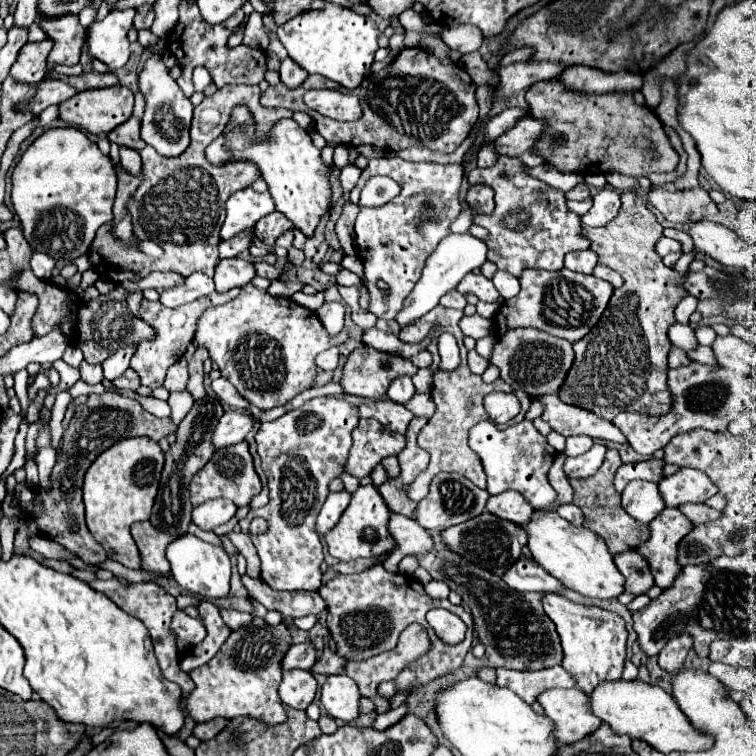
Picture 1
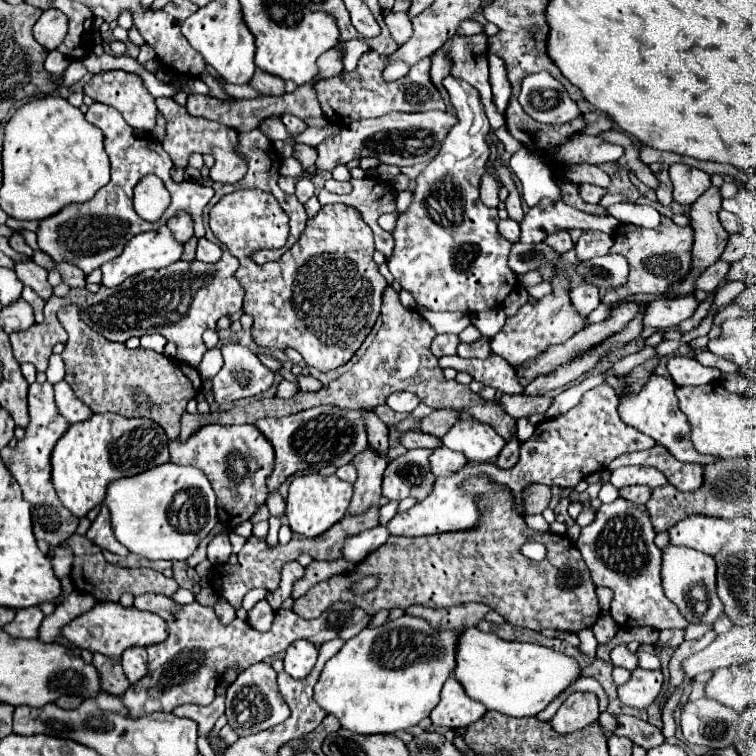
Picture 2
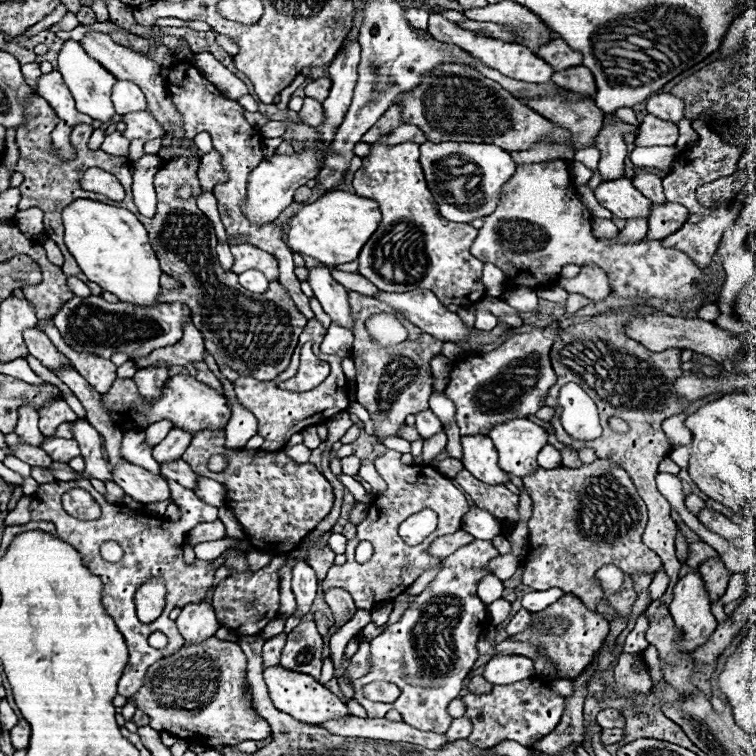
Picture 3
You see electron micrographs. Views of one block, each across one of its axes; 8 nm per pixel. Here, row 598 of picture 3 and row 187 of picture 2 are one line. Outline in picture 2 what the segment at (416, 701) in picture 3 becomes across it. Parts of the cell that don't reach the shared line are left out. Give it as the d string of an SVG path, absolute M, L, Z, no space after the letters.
M446 76L442 84L448 90L450 102L454 104L460 120L446 136L438 156L418 174L413 200L406 212L398 217L396 228L392 232L396 246L388 258L388 268L394 280L398 280L404 290L412 292L418 306L424 306L432 312L478 314L500 306L512 288L516 288L518 278L506 264L510 242L496 232L498 214L494 208L484 206L480 200L480 178L490 156L484 136L490 132L490 124L486 120L478 90L464 80L454 80L454 76Z

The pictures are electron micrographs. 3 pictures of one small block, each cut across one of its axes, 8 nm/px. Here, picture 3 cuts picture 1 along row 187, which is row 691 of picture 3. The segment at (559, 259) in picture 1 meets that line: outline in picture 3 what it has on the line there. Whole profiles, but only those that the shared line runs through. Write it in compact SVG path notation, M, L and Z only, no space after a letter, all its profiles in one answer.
M538 678L508 686L492 686L492 692L488 694L468 692L462 700L466 704L466 716L470 716L474 724L468 740L480 748L492 748L502 740L516 740L522 746L532 746L558 726L564 712L564 698L552 694L546 682L540 682Z

